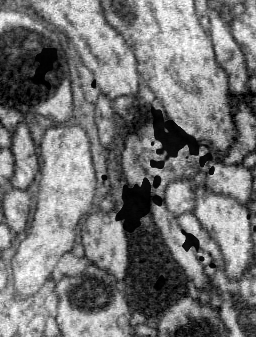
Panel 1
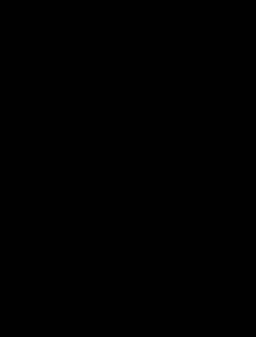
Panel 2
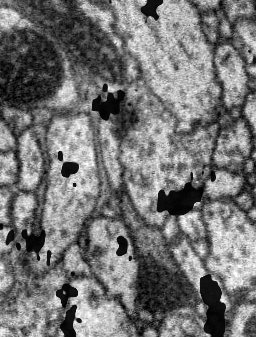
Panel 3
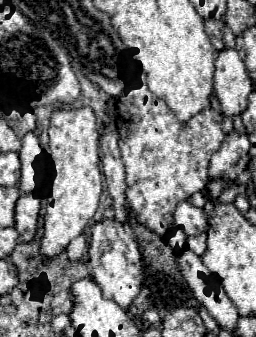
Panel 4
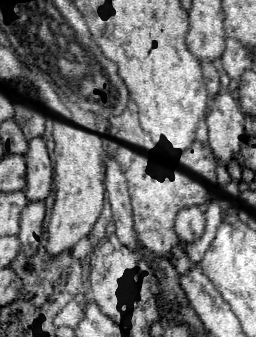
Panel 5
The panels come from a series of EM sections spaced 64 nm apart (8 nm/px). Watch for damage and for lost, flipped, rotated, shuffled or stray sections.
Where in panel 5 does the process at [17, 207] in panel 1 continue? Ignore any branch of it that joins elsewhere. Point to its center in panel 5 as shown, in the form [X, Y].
[31, 222]

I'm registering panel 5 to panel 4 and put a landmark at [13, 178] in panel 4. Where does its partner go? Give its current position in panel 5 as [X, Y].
[16, 183]

